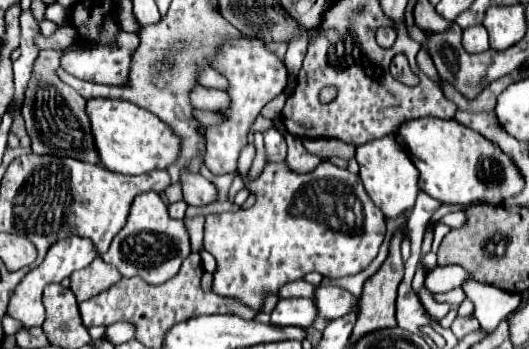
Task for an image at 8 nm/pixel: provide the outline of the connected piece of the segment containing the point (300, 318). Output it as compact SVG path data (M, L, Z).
M286 298L270 312L270 322L276 326L308 328L316 318L316 306L310 298Z

